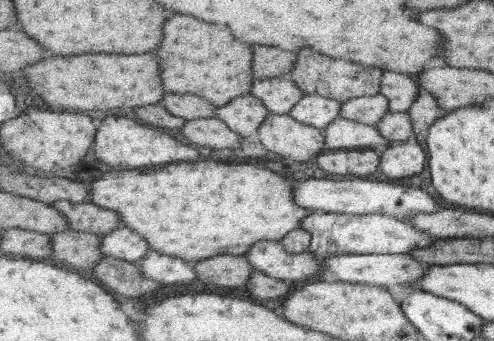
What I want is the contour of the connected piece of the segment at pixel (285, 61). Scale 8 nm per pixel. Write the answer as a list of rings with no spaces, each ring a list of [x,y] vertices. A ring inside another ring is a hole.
[[[253,45],[255,49],[255,80],[267,78],[288,77],[297,65],[297,52],[281,51],[279,47],[261,47]]]

